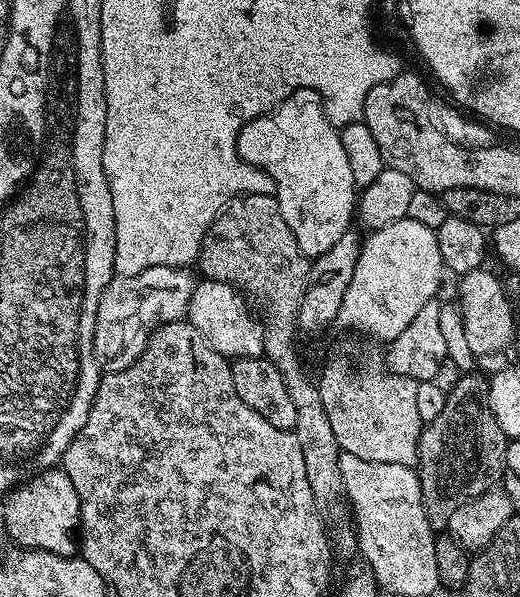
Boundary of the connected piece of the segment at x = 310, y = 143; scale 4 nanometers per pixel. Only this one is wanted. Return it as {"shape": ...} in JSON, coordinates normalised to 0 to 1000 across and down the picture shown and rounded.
{"shape":[[[600,147],[565,151],[521,189],[475,204],[458,223],[458,263],[515,286],[525,298],[538,355],[554,382],[562,382],[569,409],[577,409],[588,427],[627,429],[619,425],[631,424],[663,395],[673,370],[685,365],[685,310],[677,280],[669,275],[669,256],[656,241],[652,219],[627,198],[617,157]]]}

